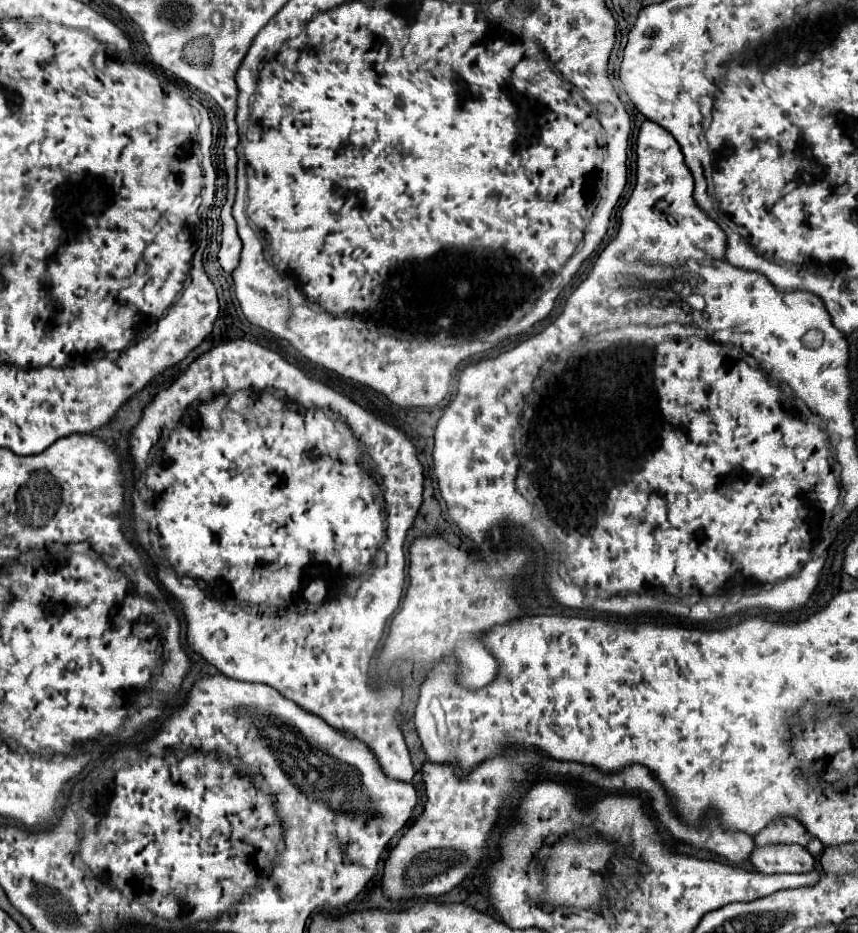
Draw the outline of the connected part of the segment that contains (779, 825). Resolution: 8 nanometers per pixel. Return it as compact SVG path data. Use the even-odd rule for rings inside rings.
M781 819L777 823L773 823L773 827L765 827L765 831L761 831L755 837L755 845L757 847L765 847L765 845L801 845L805 847L813 857L817 857L825 847L821 845L819 839L813 839L805 827L801 827L801 823L797 823L795 819Z

